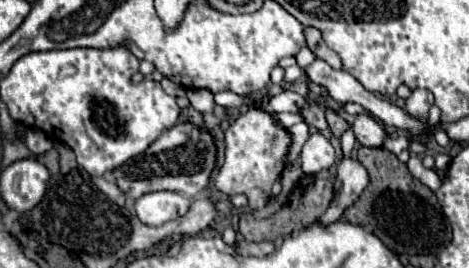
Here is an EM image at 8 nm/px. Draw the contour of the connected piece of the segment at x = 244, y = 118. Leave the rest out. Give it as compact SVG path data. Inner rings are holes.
M255 108L241 114L225 134L225 164L217 174L217 188L229 196L247 194L251 208L265 206L271 196L271 184L281 178L289 142L287 130L279 128L267 112Z

